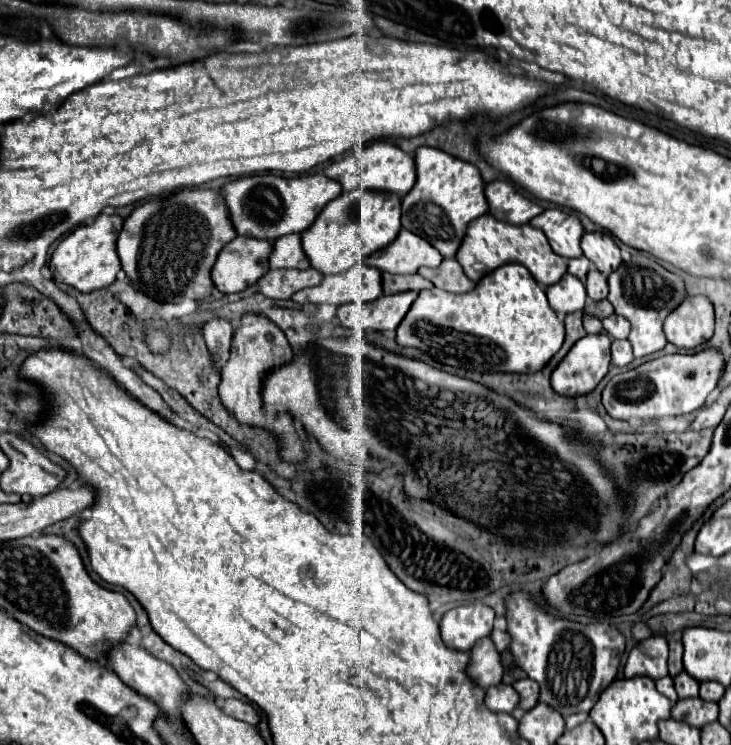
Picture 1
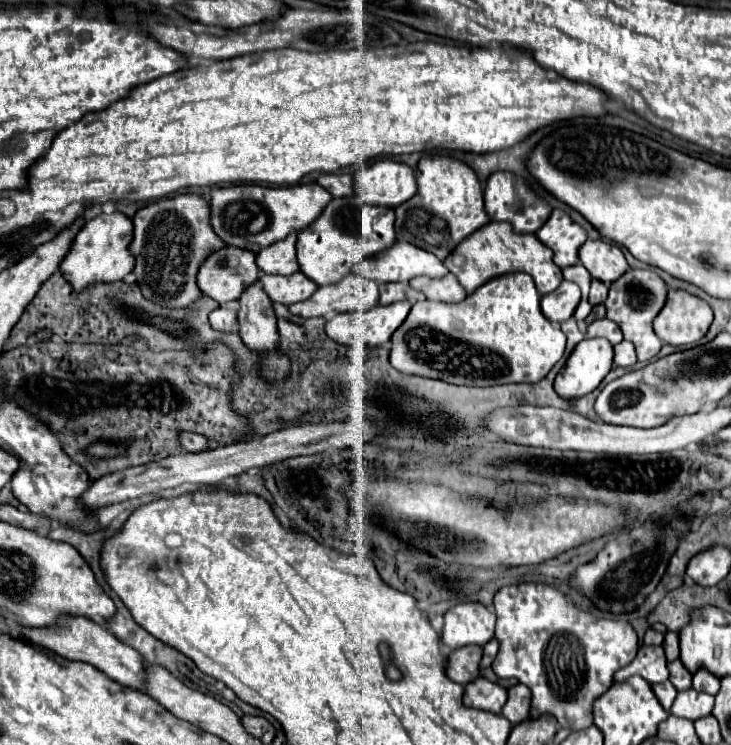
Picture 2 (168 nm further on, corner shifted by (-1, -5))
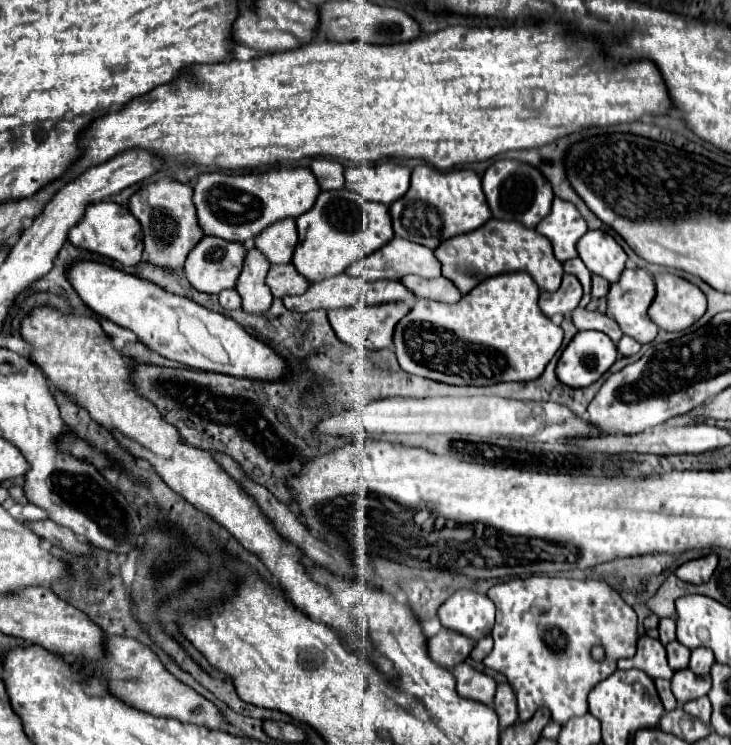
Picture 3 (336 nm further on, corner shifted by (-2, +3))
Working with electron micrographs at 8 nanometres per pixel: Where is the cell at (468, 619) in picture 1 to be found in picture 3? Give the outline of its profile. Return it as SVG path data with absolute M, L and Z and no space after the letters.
M459 589L439 607L437 617L445 629L479 641L493 629L495 605L483 593Z

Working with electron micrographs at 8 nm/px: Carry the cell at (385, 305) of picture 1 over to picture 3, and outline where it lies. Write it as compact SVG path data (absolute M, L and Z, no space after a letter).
M391 301L391 303L381 303L381 305L353 305L345 309L333 309L327 315L339 341L351 347L357 347L357 341L359 341L367 351L375 351L375 349L389 347L393 343L393 329L399 323L399 319L405 317L407 313L409 313L409 305L401 301Z

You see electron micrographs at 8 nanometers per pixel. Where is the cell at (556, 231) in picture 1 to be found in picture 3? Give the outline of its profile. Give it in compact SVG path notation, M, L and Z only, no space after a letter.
M557 197L553 201L551 213L535 229L551 241L555 257L561 263L571 257L577 257L575 245L589 231L585 219L575 209L575 205Z

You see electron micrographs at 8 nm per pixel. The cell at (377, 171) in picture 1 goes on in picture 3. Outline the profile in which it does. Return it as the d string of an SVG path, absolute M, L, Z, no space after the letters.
M395 161L357 165L345 171L345 187L357 191L367 201L391 205L409 189L411 169Z

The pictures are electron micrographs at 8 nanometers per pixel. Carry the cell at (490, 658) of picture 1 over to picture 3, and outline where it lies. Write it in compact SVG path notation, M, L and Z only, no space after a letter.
M441 629L437 635L429 637L429 657L445 667L445 669L453 669L455 665L463 663L469 653L475 647L475 641L469 637L463 637L461 633L451 633L447 629Z

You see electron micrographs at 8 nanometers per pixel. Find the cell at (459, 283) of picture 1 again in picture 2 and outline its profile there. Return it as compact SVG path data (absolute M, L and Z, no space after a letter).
M448 273L442 279L430 279L430 277L414 277L410 281L410 287L418 289L426 295L426 299L432 301L444 301L444 303L458 303L466 297L466 291L458 283L458 279Z

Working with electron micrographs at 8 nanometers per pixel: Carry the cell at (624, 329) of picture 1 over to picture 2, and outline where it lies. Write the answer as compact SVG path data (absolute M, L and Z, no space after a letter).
M596 319L592 325L588 325L588 337L604 337L612 345L616 345L622 341L622 331L618 329L618 325L614 321Z

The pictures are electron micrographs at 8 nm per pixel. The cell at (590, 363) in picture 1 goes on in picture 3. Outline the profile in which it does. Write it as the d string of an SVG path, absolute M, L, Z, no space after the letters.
M579 331L561 353L557 377L567 387L589 387L617 359L613 341L599 331Z

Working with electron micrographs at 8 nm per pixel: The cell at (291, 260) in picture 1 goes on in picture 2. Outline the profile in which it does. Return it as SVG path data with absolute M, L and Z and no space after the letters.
M296 235L262 249L256 255L256 265L266 274L288 276L296 273L300 269L296 261Z

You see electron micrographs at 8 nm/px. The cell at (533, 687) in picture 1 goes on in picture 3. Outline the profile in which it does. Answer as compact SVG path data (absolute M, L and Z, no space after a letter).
M501 683L497 687L497 695L495 695L495 711L499 715L499 723L505 729L507 725L517 723L519 713L517 713L517 699L515 699L515 691L509 683Z

